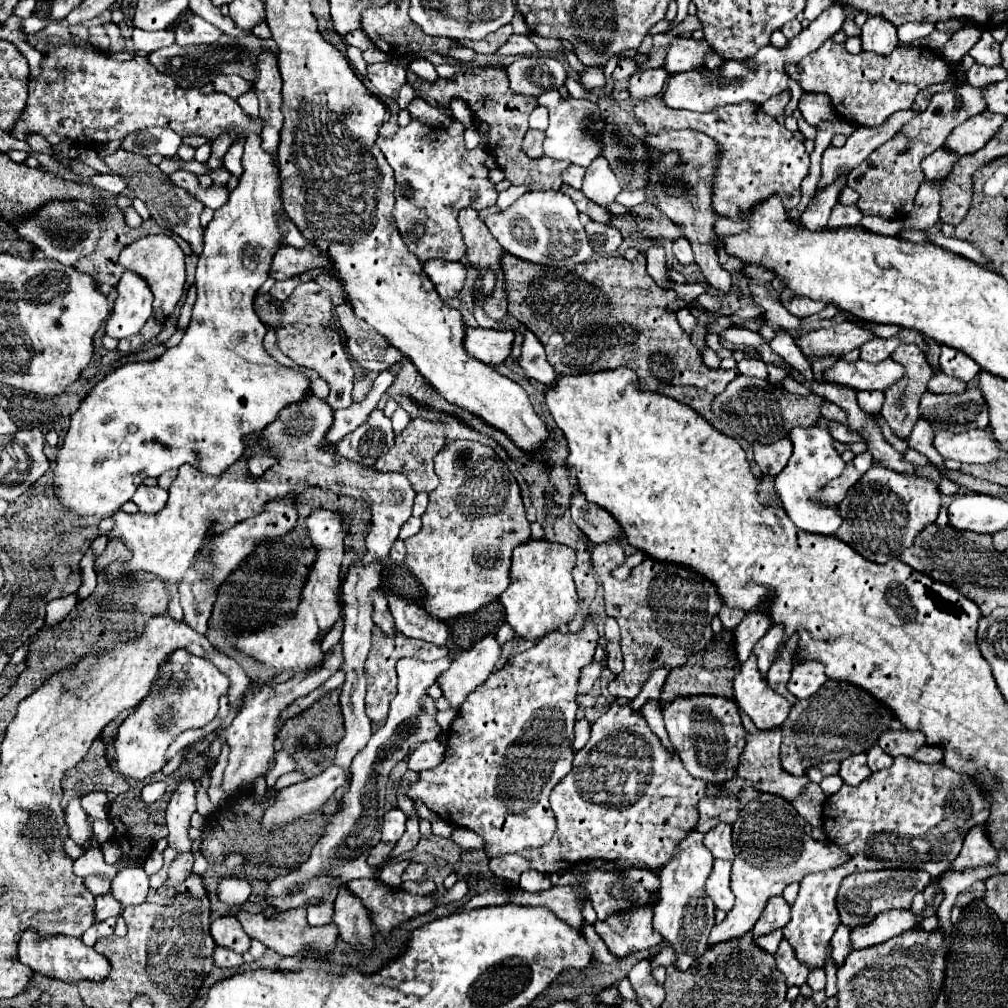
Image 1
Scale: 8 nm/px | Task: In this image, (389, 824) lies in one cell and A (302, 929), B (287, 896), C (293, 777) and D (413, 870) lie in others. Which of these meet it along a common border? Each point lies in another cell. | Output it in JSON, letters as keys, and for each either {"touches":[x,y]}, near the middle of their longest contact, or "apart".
{"A":"apart","B":{"touches":[381,825]},"C":"apart","D":"apart"}

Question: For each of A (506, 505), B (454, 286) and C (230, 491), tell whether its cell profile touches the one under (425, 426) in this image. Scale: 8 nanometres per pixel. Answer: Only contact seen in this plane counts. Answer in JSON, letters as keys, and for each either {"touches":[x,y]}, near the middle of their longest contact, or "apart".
{"A":{"touches":[433,470]},"B":"apart","C":{"touches":[398,472]}}

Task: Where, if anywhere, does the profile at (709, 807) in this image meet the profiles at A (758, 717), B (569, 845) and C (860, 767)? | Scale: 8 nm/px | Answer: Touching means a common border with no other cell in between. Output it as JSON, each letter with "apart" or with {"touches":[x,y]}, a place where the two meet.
{"A":"apart","B":{"touches":[698,810]},"C":"apart"}

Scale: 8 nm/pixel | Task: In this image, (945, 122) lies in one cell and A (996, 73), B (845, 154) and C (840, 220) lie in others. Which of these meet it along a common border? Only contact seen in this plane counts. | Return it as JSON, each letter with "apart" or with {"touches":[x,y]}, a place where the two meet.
{"A":{"touches":[973,86]},"B":{"touches":[885,142]},"C":{"touches":[860,209]}}

